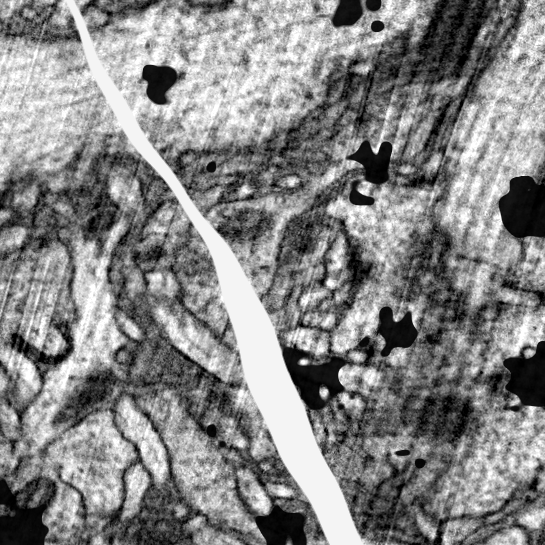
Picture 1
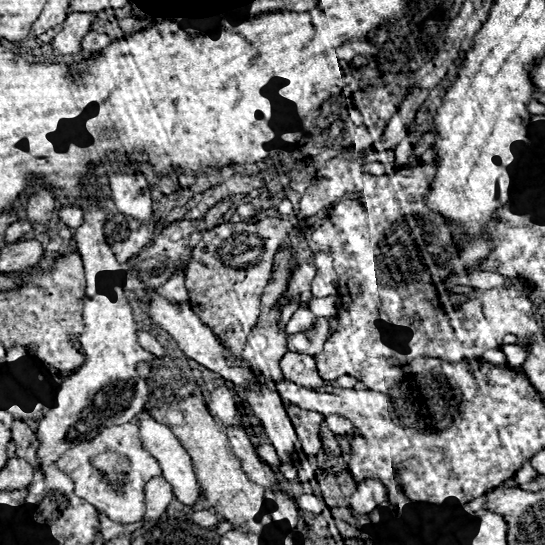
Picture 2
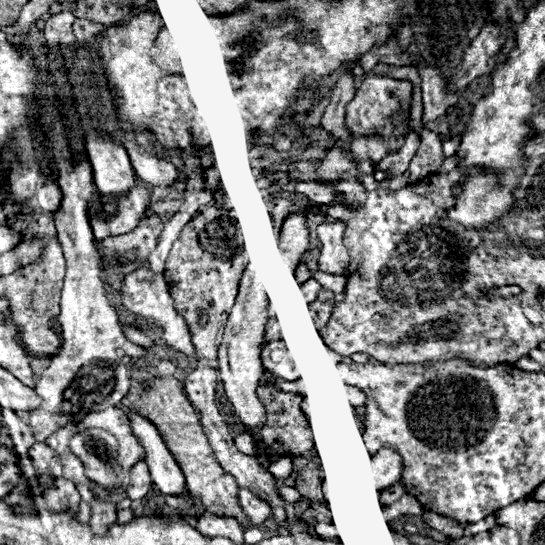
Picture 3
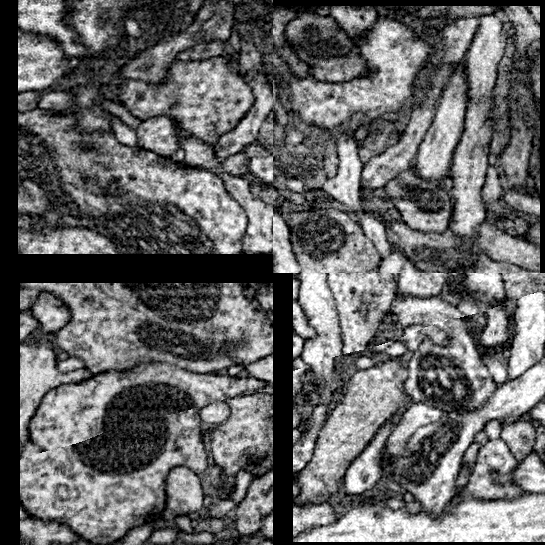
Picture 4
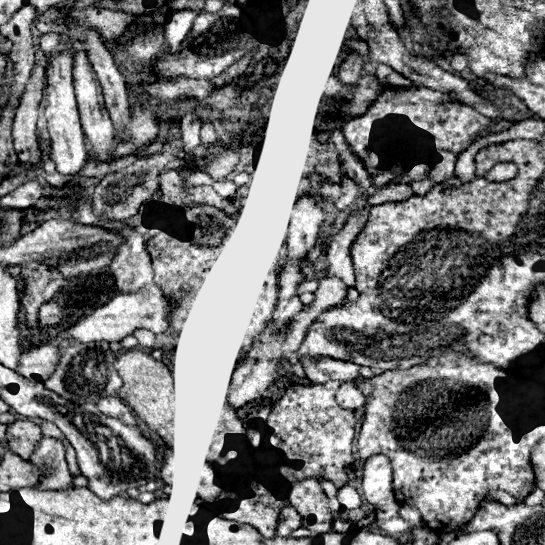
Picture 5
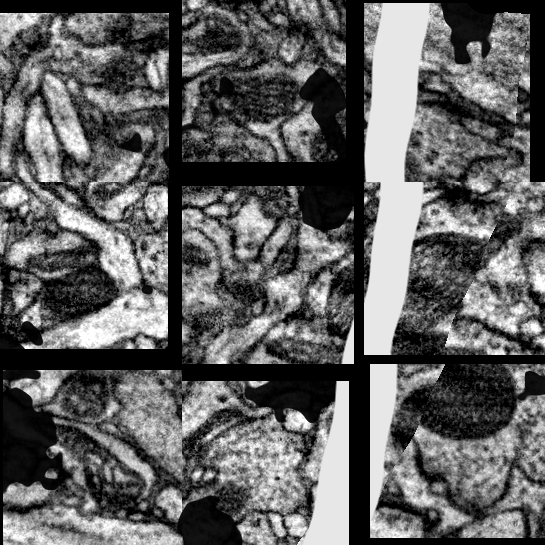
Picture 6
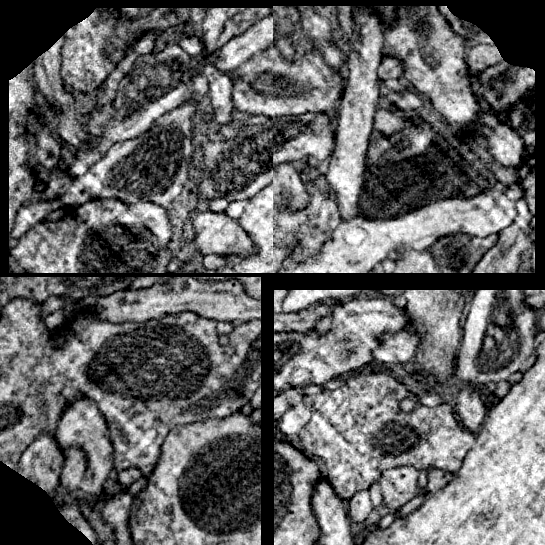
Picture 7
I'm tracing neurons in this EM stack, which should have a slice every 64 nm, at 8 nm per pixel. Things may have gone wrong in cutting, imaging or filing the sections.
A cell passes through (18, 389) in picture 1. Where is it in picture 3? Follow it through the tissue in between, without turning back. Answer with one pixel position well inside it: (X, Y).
(8, 354)

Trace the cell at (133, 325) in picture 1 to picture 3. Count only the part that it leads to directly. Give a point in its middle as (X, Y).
(136, 336)

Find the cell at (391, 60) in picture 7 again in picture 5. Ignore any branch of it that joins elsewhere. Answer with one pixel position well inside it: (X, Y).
(24, 197)

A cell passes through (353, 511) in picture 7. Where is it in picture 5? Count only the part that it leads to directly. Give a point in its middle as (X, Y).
(349, 498)

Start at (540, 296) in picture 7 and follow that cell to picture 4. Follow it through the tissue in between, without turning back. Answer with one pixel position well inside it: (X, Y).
(491, 481)

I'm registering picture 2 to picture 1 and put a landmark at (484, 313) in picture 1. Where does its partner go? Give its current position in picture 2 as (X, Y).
(466, 300)

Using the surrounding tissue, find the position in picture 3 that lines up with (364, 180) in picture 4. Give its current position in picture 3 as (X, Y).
(179, 183)

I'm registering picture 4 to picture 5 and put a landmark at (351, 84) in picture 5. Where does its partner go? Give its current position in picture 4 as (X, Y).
(247, 55)

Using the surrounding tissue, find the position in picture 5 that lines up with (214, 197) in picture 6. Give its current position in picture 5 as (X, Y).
(230, 174)

